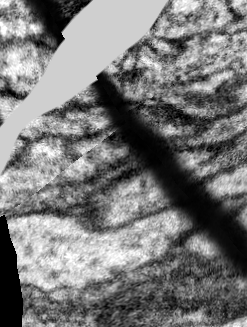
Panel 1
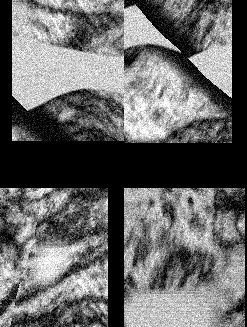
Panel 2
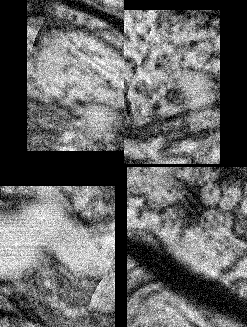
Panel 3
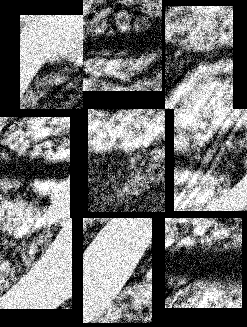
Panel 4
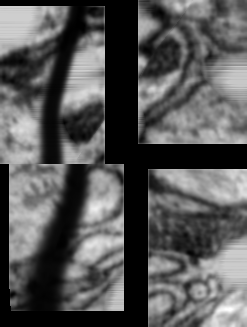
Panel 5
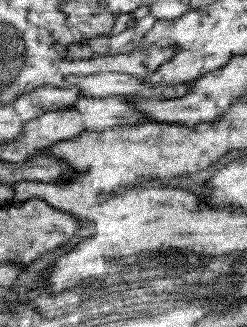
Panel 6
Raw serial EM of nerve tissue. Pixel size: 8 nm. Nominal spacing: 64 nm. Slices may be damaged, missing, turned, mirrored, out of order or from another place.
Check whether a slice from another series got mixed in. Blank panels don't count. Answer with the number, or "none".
5

